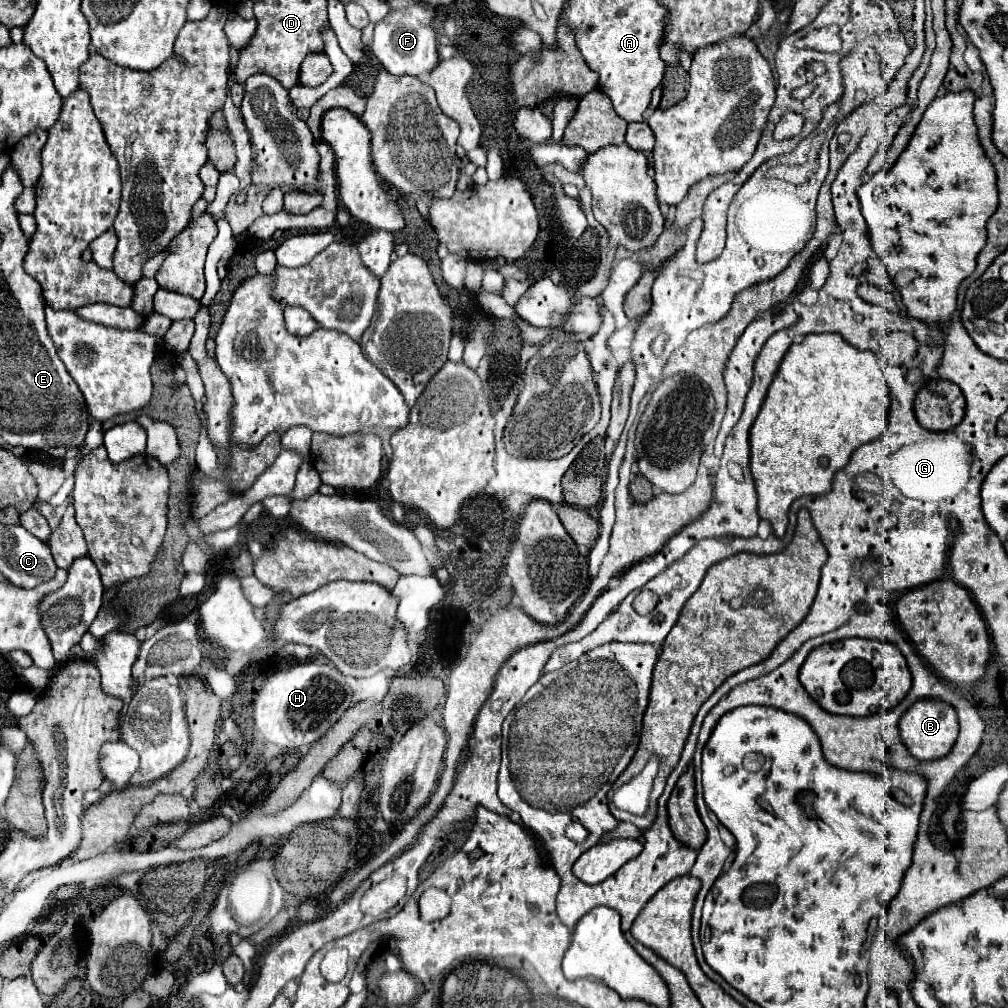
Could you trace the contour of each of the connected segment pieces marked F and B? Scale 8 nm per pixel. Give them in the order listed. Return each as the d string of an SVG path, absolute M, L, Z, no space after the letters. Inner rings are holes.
M413 4L413 6L401 8L399 12L389 12L381 22L377 22L371 50L377 56L377 60L383 64L383 68L397 76L399 74L421 76L425 72L431 72L439 62L437 42L435 42L437 34L431 28L433 20L435 20L435 8Z
M923 698L917 700L899 720L899 730L901 730L901 740L909 748L909 752L919 758L919 760L935 760L945 756L951 746L957 740L959 734L959 722L957 722L957 712L951 704L935 698Z

